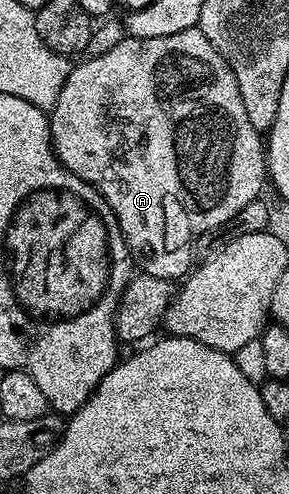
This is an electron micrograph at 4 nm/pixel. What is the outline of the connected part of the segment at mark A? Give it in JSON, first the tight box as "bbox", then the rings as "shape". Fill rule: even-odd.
{"bbox":[48,27,267,280],"shape":[[[197,27],[187,29],[183,33],[171,33],[171,37],[147,37],[134,39],[127,37],[115,45],[115,49],[107,49],[107,53],[89,55],[82,58],[81,64],[70,70],[67,81],[48,112],[49,138],[53,140],[53,153],[71,173],[75,173],[83,181],[95,188],[111,205],[115,217],[119,221],[119,229],[129,246],[130,256],[144,274],[151,277],[180,280],[188,276],[193,259],[193,240],[205,231],[214,231],[222,227],[243,205],[251,205],[251,201],[262,198],[261,190],[267,187],[267,147],[263,142],[262,132],[251,125],[247,117],[247,109],[243,109],[243,97],[239,97],[239,85],[235,81],[235,73],[229,68],[229,62],[221,56],[207,41],[207,37]]]}

